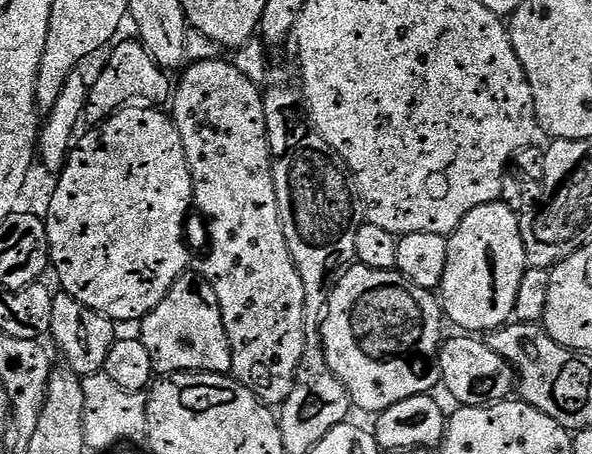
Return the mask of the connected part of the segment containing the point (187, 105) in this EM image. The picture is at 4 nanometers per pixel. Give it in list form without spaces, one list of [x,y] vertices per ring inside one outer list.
[[[222,57],[191,63],[183,73],[177,79],[169,114],[185,145],[195,194],[194,206],[197,211],[199,207],[200,213],[207,218],[207,231],[211,234],[211,252],[197,271],[209,285],[213,285],[213,293],[217,293],[231,346],[234,378],[244,383],[262,403],[281,405],[289,393],[293,393],[297,369],[303,360],[305,285],[301,285],[301,273],[297,273],[297,265],[285,241],[271,168],[271,139],[265,125],[264,92],[261,87],[259,91],[260,84],[256,80],[249,78],[234,62],[226,63]]]

